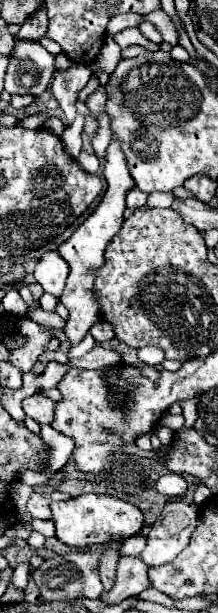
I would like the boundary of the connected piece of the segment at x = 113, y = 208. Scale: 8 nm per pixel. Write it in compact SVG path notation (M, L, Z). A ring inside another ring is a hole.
M112 137L108 149L106 149L106 163L104 163L104 177L108 181L108 191L104 193L100 205L96 207L96 211L74 231L74 235L62 243L58 247L60 255L68 261L70 265L70 275L66 279L66 287L64 287L64 293L60 295L60 301L66 305L66 309L70 311L70 319L66 321L66 327L64 327L64 335L66 339L70 341L70 345L78 345L84 335L88 333L88 329L98 321L100 317L100 309L98 309L98 303L96 303L96 297L92 293L92 279L94 279L94 269L98 269L102 263L104 263L104 249L106 245L110 243L110 239L118 233L124 217L124 209L126 209L126 193L130 189L134 189L134 181L132 181L132 175L128 171L128 163L126 163L126 157L120 149L120 141L116 137Z

